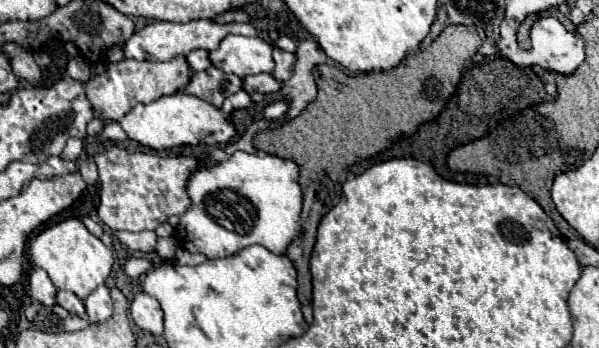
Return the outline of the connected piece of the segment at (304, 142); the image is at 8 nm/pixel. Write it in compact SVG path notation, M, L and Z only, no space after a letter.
M447 25L443 33L423 51L405 57L393 71L373 71L347 75L345 71L319 65L313 69L319 95L309 107L297 115L291 123L285 123L281 129L261 131L255 135L253 145L257 151L277 155L281 159L293 159L301 171L301 189L303 189L303 237L311 243L301 243L301 247L289 247L289 255L297 273L299 289L297 297L301 305L309 305L313 297L309 257L315 237L317 221L339 203L343 173L357 163L359 159L373 157L385 151L393 139L399 135L411 135L419 125L435 119L445 107L447 99L453 95L461 69L469 57L481 47L481 39L475 27Z

